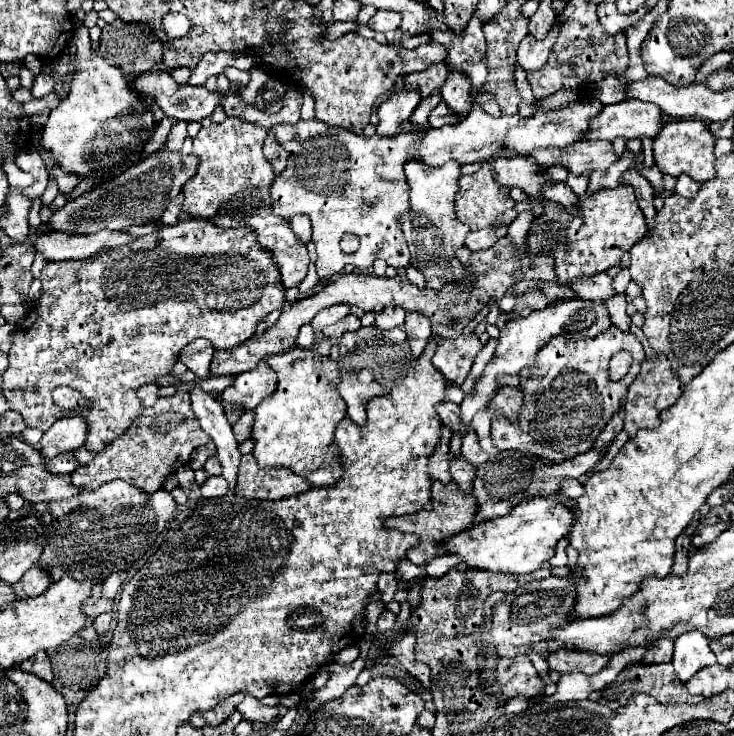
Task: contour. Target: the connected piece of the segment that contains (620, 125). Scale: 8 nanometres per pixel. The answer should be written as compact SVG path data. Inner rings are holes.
M624 99L620 103L614 105L606 105L604 111L600 111L600 115L596 115L596 119L592 119L590 127L588 127L588 135L584 135L584 139L588 141L614 141L616 137L624 137L624 139L636 139L636 137L654 137L660 129L662 129L662 111L660 107L656 107L654 103L644 103L644 101L636 101L636 99Z

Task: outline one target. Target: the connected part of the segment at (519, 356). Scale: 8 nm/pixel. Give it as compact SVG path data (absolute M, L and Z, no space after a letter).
M572 299L572 301L556 301L554 305L548 305L542 311L532 311L528 317L514 317L510 319L502 329L498 337L496 351L490 359L490 363L484 369L482 379L478 381L476 389L478 393L472 397L466 397L462 407L462 425L470 425L476 411L484 409L490 403L490 395L496 389L496 375L518 375L520 369L530 367L534 363L534 355L544 347L552 337L566 335L568 339L584 339L584 337L596 337L602 331L610 327L610 315L604 303L588 303L584 299Z

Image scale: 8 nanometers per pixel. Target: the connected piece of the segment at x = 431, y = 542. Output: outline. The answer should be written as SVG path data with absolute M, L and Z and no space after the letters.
M434 481L434 485L432 485L432 507L418 511L412 517L406 517L408 529L420 537L420 547L410 549L408 559L416 565L428 565L434 557L448 555L448 551L442 551L440 543L448 541L456 533L470 527L474 523L474 515L476 515L476 499L472 493L464 495L456 481L450 481L450 483Z

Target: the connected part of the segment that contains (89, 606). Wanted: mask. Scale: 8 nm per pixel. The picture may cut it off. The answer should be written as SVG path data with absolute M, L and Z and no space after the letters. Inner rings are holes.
M98 583L98 585L94 585L94 589L92 589L92 597L84 603L84 613L86 613L90 619L96 619L100 613L110 613L112 607L114 607L114 601L102 597L102 587L100 587L100 583Z

